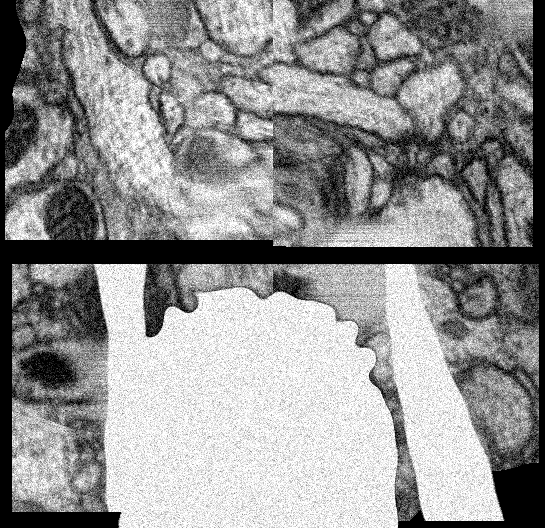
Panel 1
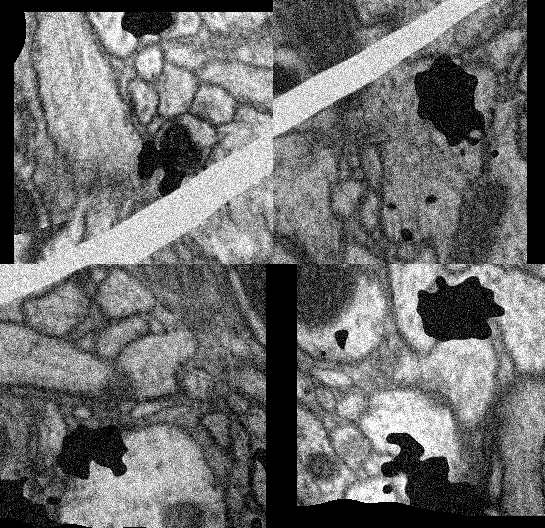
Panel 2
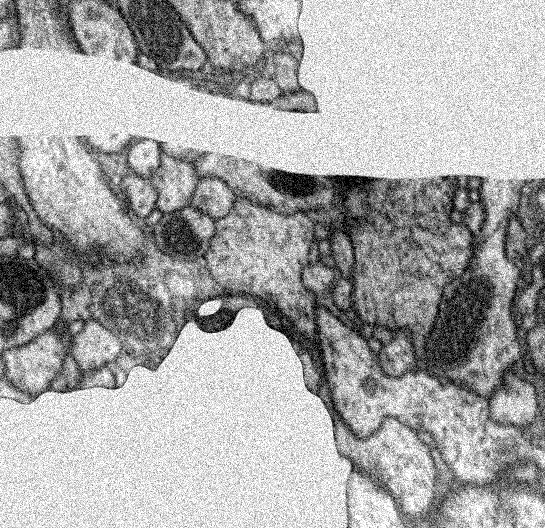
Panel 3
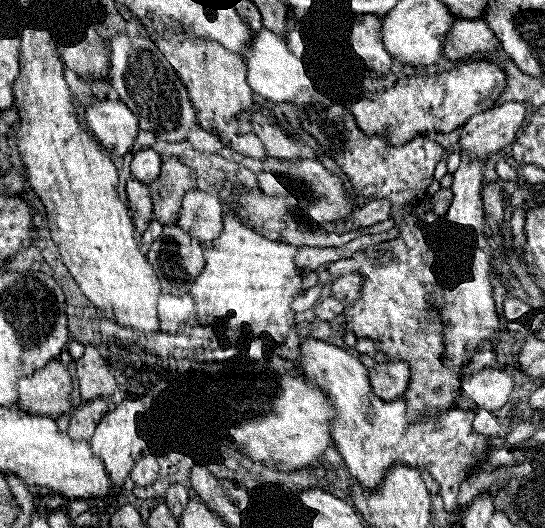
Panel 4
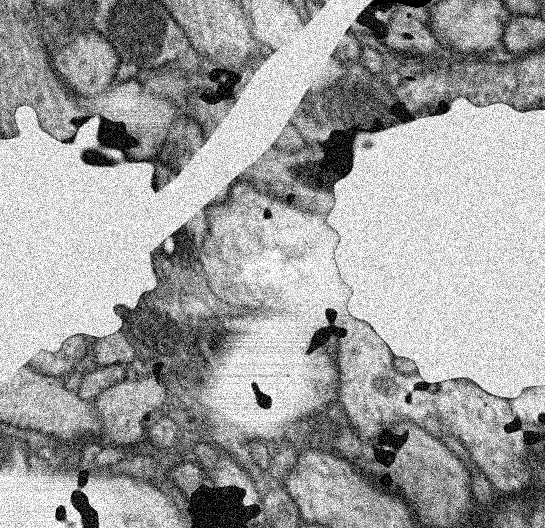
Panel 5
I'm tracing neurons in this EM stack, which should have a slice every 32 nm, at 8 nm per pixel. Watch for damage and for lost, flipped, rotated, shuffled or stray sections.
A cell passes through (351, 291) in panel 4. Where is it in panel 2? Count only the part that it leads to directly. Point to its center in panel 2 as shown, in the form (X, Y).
(371, 161)

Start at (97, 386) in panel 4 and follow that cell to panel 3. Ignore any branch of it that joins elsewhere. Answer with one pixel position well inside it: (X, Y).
(95, 346)

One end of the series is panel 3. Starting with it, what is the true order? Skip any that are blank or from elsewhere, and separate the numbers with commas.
3, 2, 5, 1, 4

